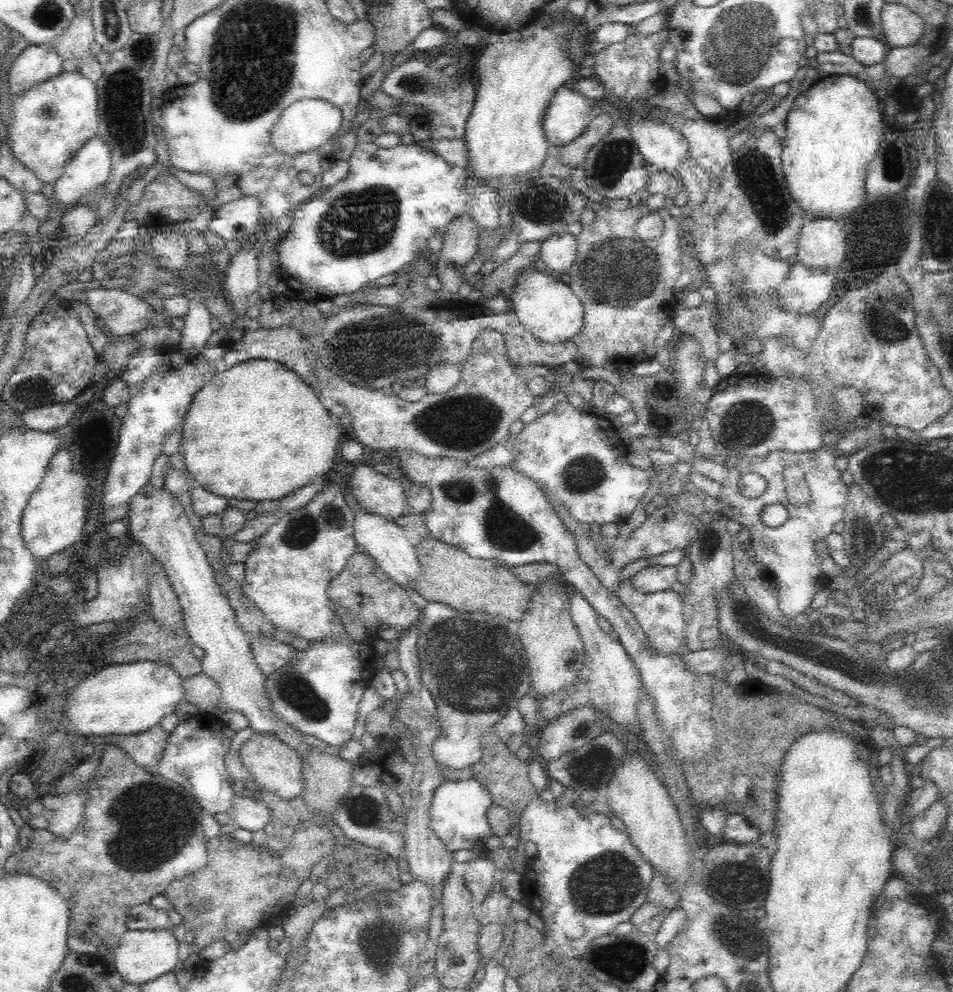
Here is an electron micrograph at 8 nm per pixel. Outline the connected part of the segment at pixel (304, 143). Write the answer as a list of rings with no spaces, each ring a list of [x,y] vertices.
[[[303,98],[300,102],[290,104],[278,124],[270,130],[270,141],[274,149],[286,154],[306,154],[328,142],[343,124],[341,111],[328,101]]]

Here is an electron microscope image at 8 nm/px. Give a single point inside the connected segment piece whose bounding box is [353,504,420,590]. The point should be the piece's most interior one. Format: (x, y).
(384, 541)

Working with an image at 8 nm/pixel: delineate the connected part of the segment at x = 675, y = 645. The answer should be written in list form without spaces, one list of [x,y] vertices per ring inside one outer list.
[[[622,579],[618,591],[615,593],[637,618],[639,625],[649,640],[651,648],[662,654],[673,655],[684,650],[686,640],[686,623],[684,623],[685,605],[682,596],[672,589],[654,594],[642,593],[633,588],[629,579]]]

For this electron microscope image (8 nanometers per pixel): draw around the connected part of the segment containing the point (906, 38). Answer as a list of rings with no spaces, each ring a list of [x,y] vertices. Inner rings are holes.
[[[886,3],[881,21],[888,49],[920,43],[926,32],[922,16],[899,3]]]

